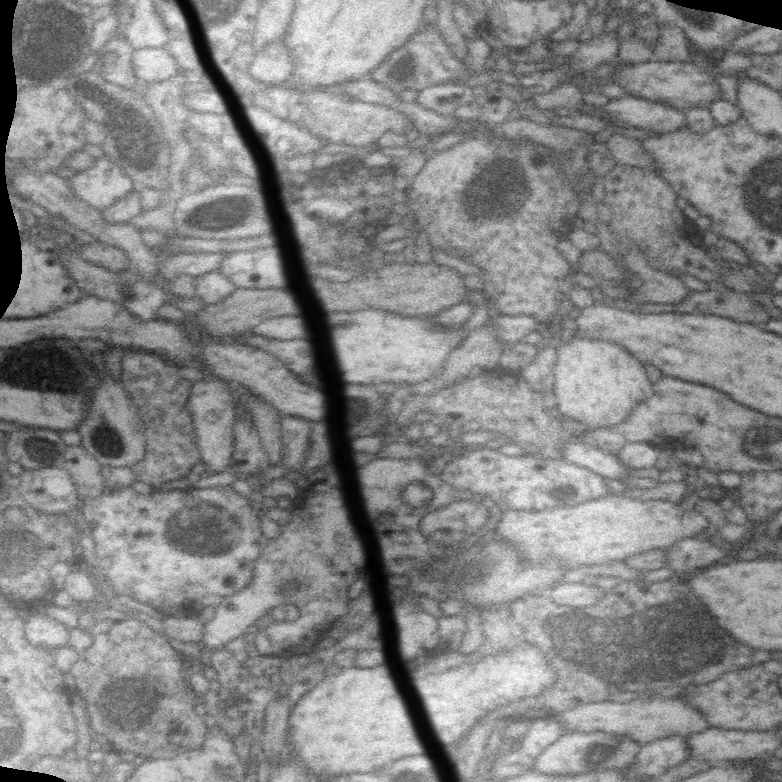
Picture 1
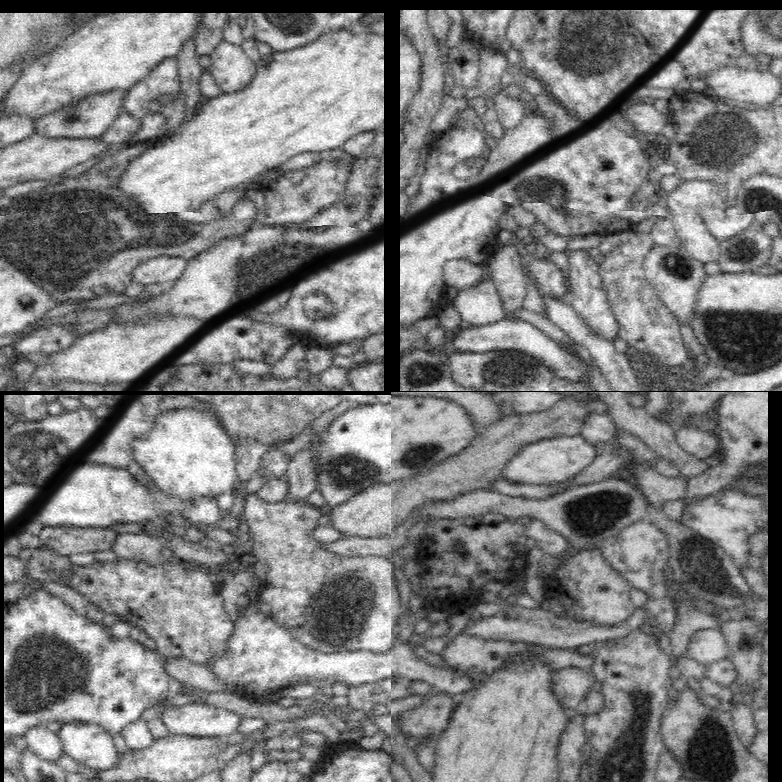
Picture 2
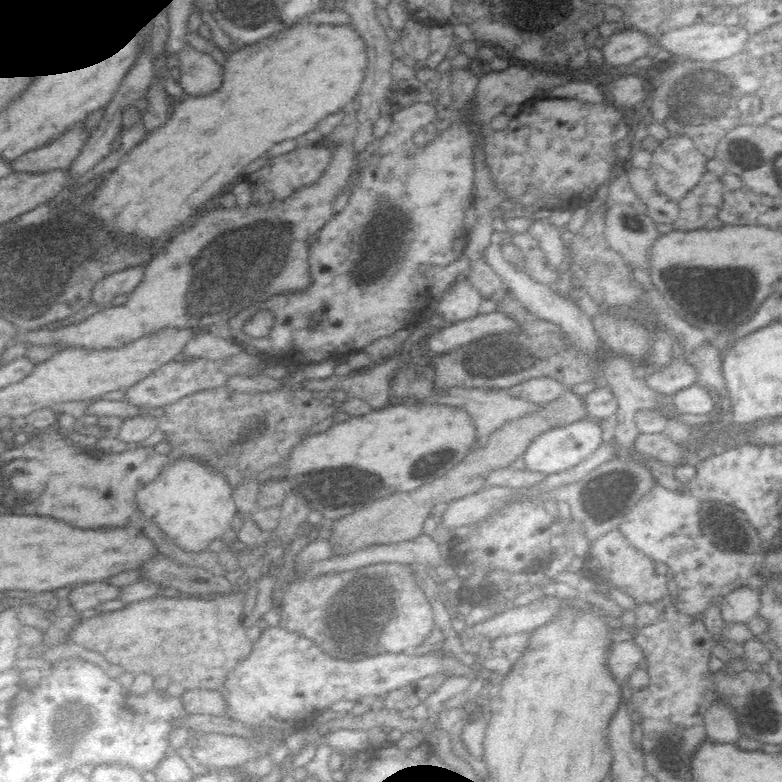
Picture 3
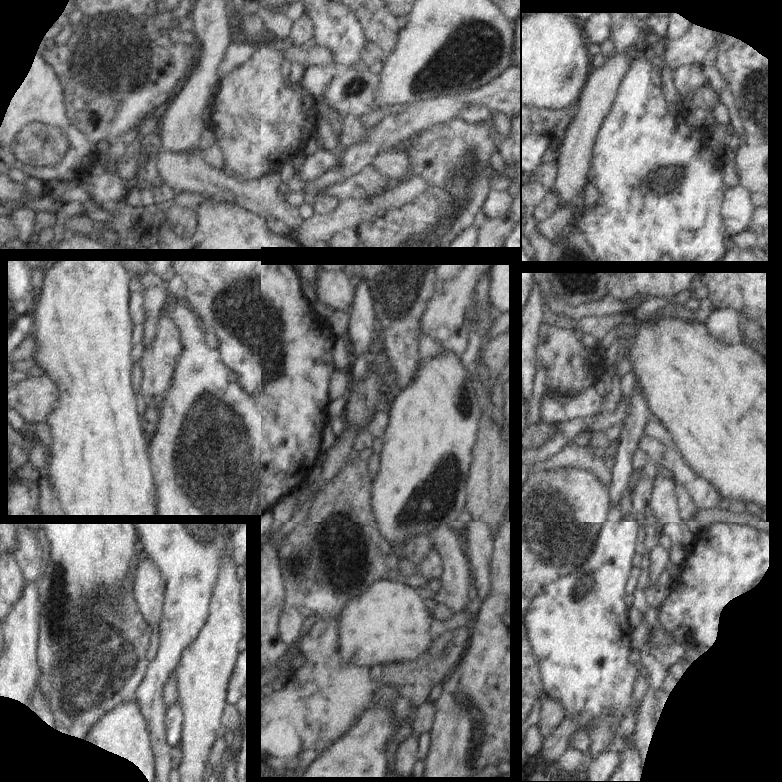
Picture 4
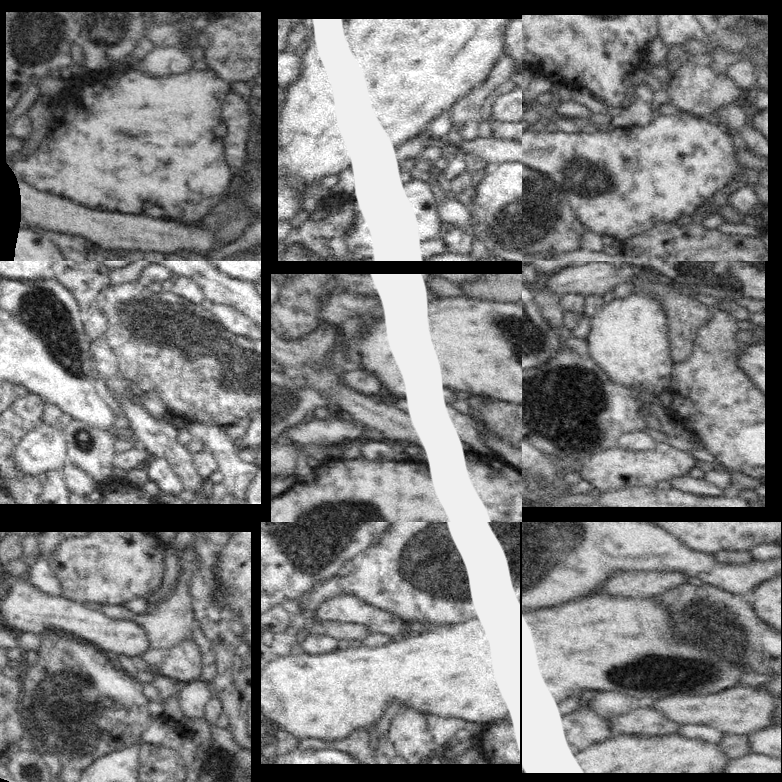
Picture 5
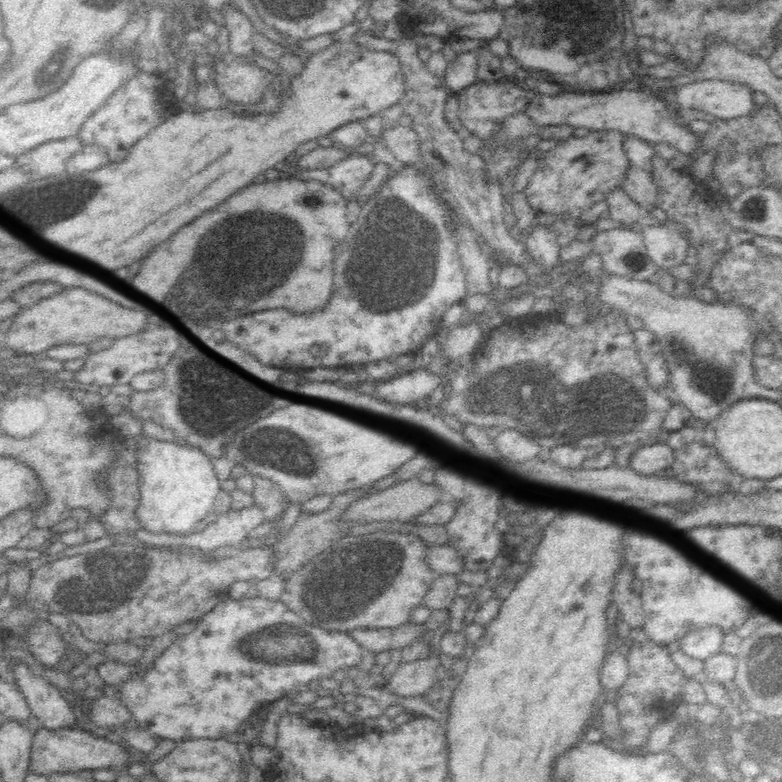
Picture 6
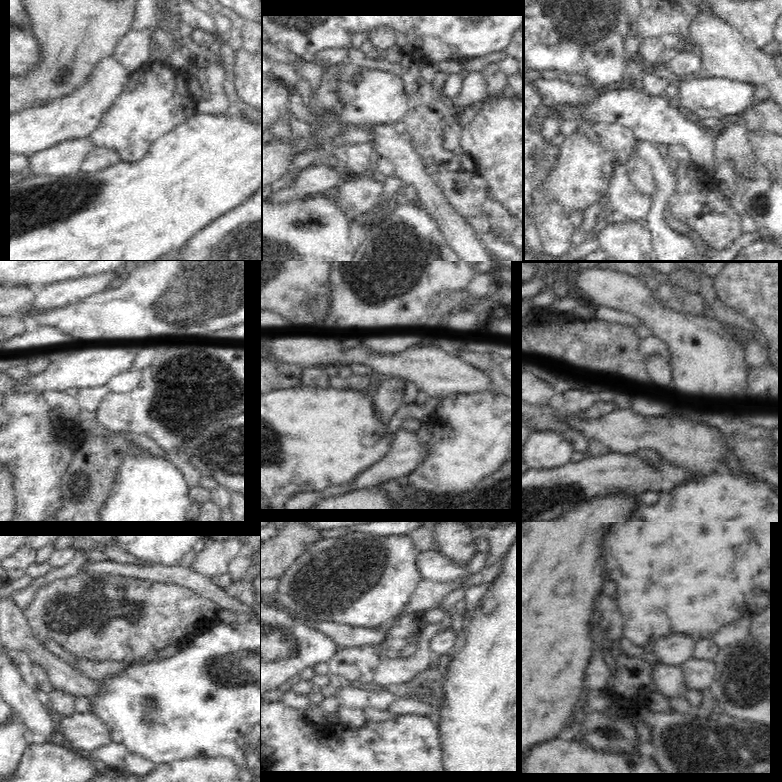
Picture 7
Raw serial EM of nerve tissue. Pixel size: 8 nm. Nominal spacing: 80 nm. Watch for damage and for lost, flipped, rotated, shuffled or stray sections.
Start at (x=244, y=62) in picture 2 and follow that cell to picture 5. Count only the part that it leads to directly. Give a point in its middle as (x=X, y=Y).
(x=409, y=735)

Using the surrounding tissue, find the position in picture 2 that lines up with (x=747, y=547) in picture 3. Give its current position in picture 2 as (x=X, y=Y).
(x=720, y=590)

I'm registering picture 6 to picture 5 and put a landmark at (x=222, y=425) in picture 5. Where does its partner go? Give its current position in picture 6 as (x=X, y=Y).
(x=504, y=330)

